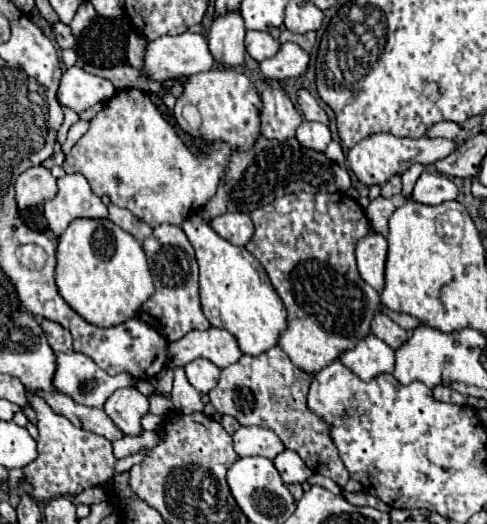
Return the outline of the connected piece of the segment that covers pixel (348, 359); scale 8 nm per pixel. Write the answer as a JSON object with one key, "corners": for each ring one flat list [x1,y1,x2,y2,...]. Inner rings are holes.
{"corners":[[369,333,355,345,355,349,347,349,341,353,341,363,349,367,353,373,357,373,363,381,371,381,379,373,391,373,395,365,395,351]]}

